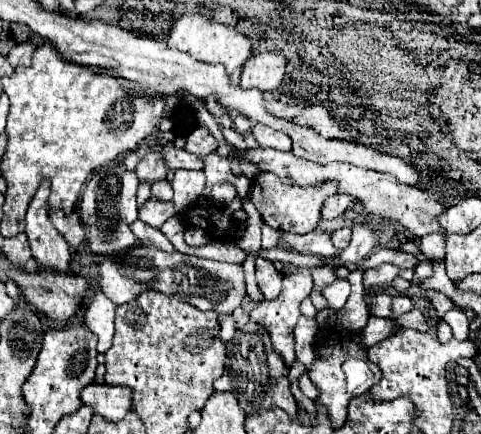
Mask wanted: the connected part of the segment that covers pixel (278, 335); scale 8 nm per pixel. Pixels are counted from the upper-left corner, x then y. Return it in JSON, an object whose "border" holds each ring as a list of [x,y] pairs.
{"border":[[[293,269],[289,271],[287,275],[283,275],[283,289],[281,289],[281,295],[273,301],[261,301],[253,311],[251,311],[251,321],[267,327],[269,335],[271,335],[271,341],[273,341],[273,347],[279,355],[283,355],[285,363],[291,365],[295,361],[295,339],[291,335],[291,331],[295,329],[295,323],[297,319],[301,317],[301,311],[299,311],[299,303],[311,293],[313,289],[313,279],[311,279],[311,273],[307,269]]]}

